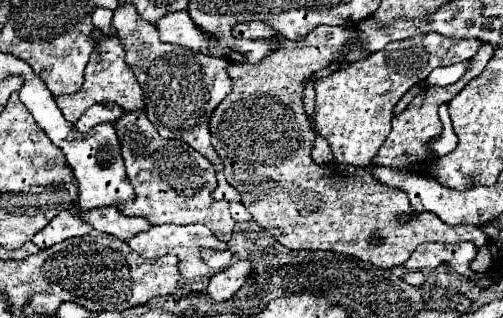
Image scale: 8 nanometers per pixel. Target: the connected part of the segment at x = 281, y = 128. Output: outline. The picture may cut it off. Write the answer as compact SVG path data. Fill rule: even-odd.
M316 26L304 40L298 42L280 40L278 48L258 64L230 64L230 68L226 68L228 76L234 80L234 90L212 112L210 134L212 134L212 146L224 164L224 174L228 184L232 184L240 192L242 204L254 216L256 224L268 234L272 234L276 242L280 242L290 250L314 250L314 252L330 250L364 262L372 262L380 268L392 268L402 264L422 242L458 244L470 240L476 246L486 244L486 236L480 228L468 224L452 228L430 212L416 214L416 218L412 218L408 224L400 224L398 216L402 212L412 214L408 198L404 192L380 184L372 176L374 164L368 168L354 168L340 164L318 166L312 162L310 150L314 144L314 132L310 130L310 122L302 108L302 96L304 96L302 90L310 74L328 66L334 54L342 50L348 36L354 38L356 30L346 26ZM374 230L386 234L384 244L370 244L368 236Z

